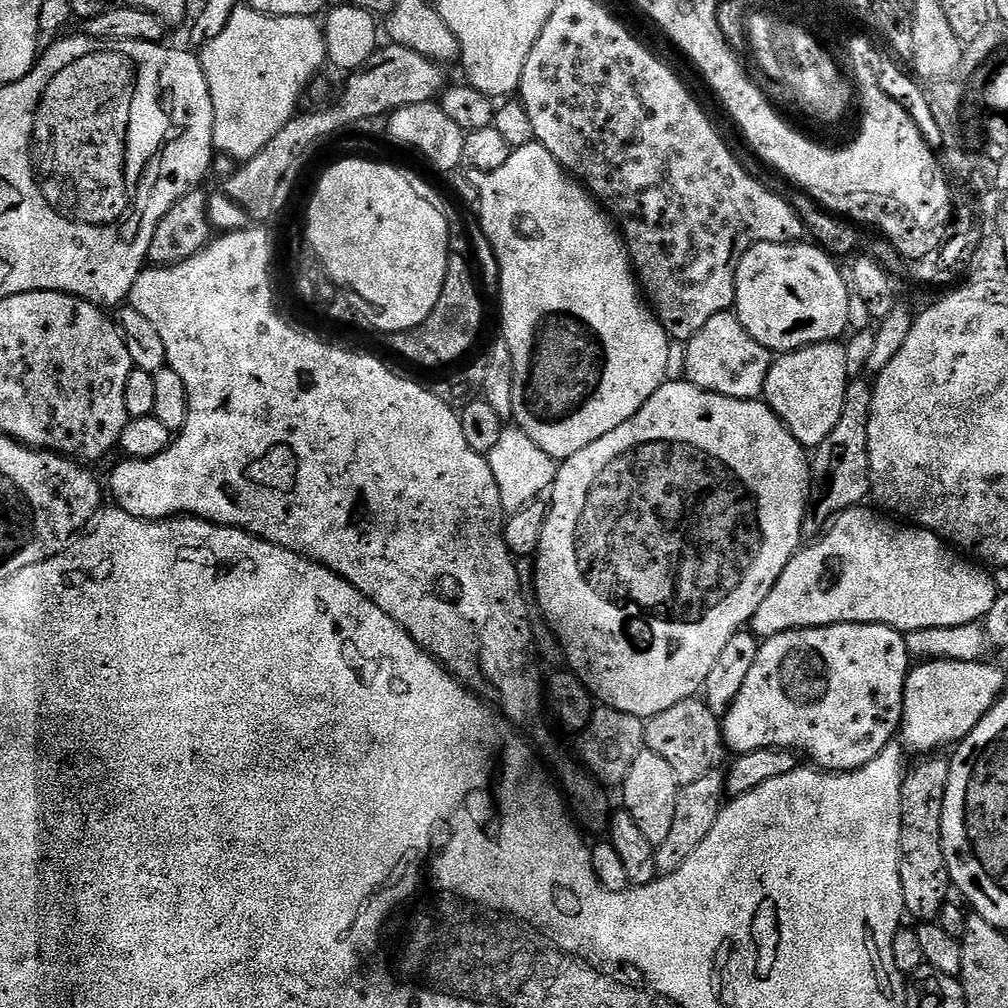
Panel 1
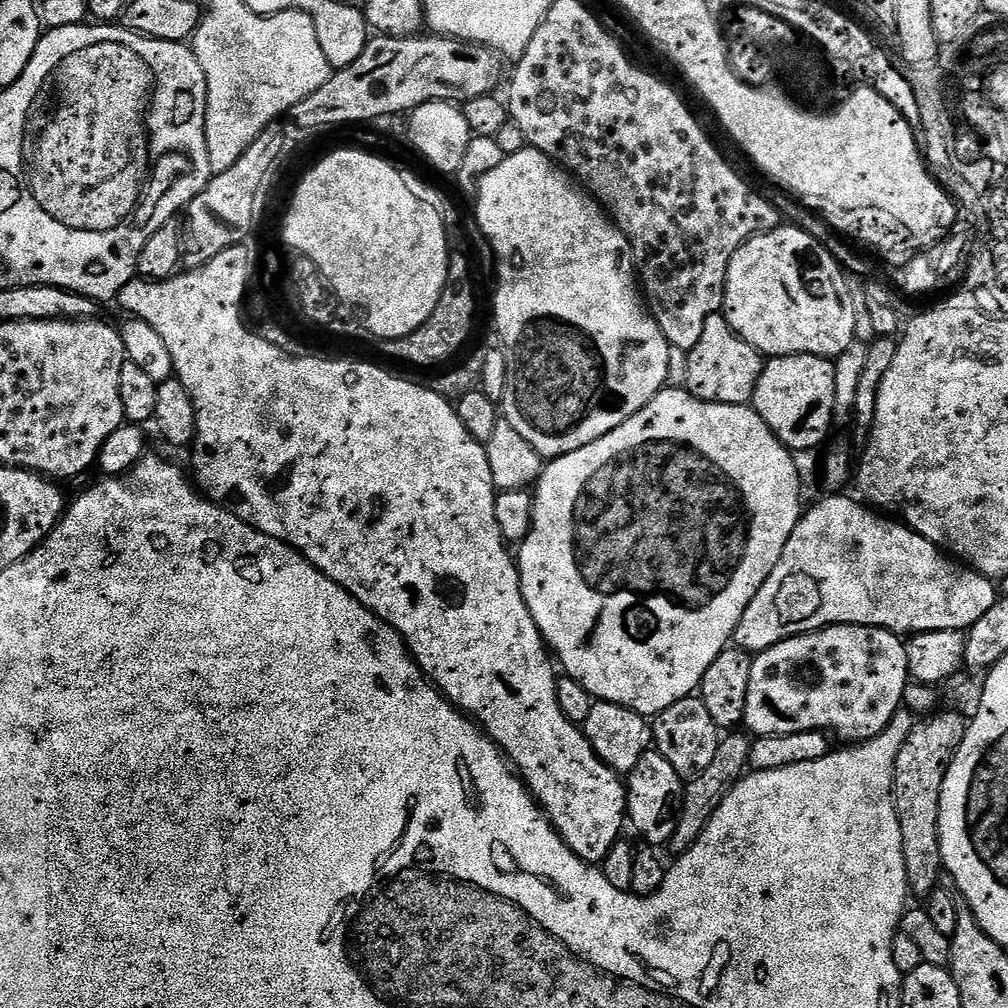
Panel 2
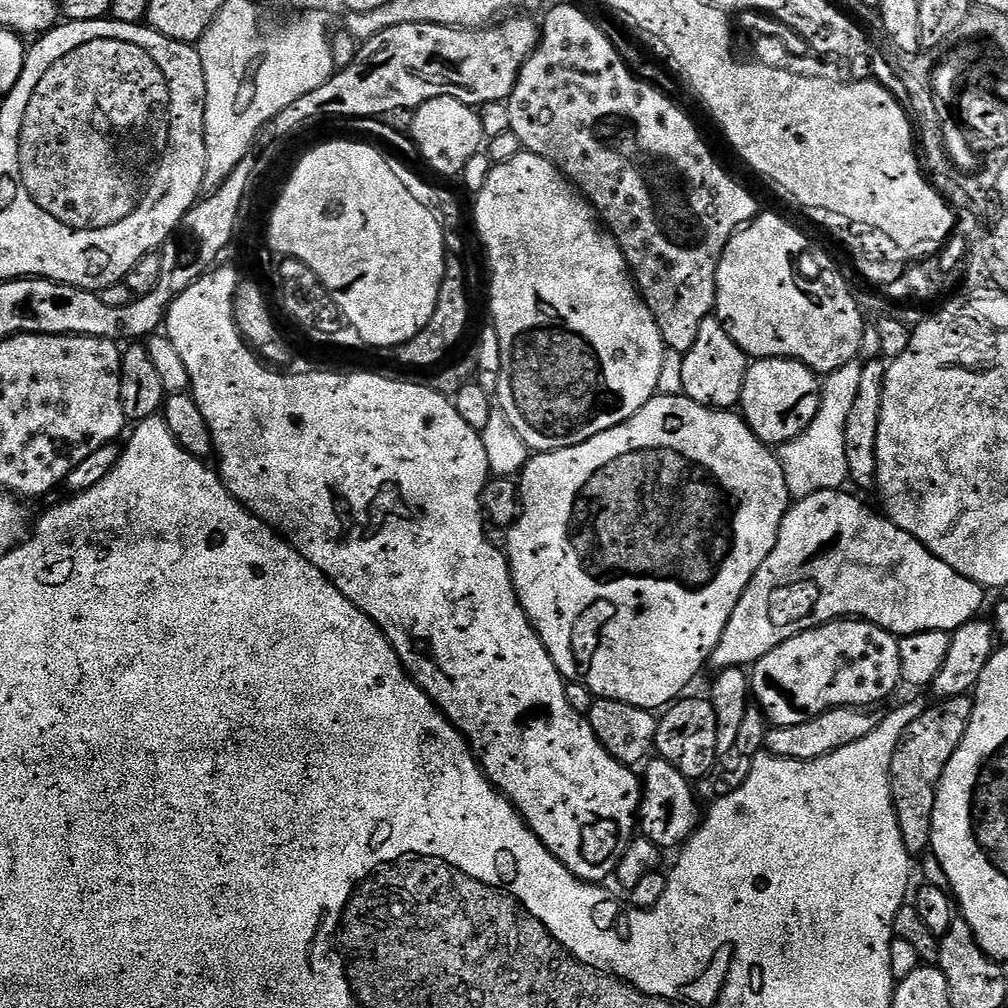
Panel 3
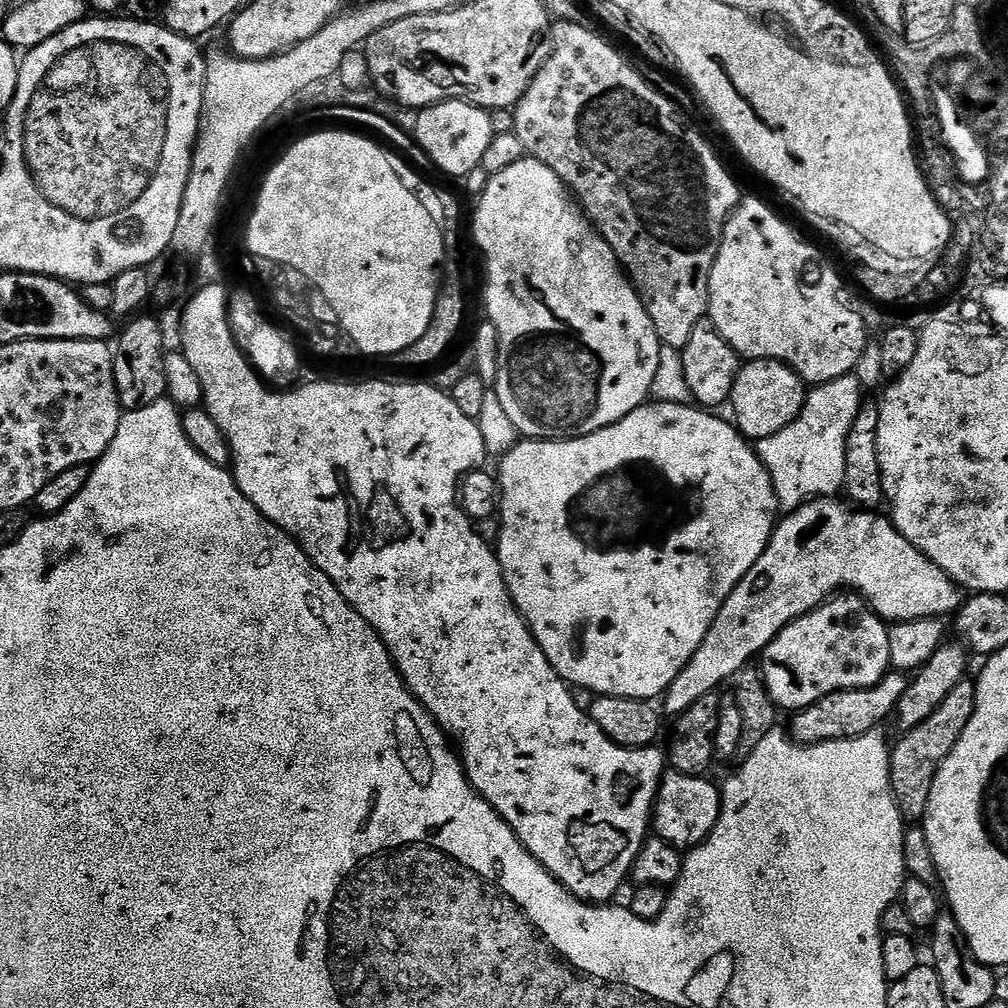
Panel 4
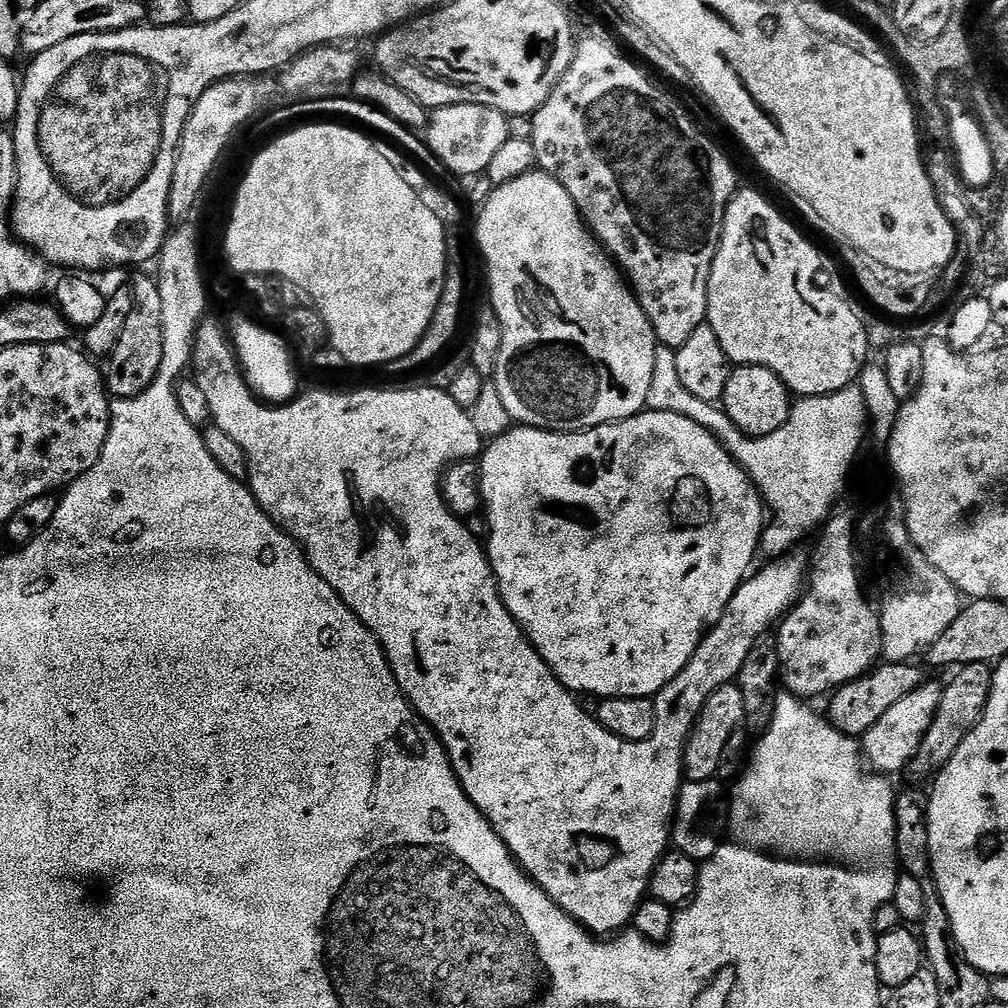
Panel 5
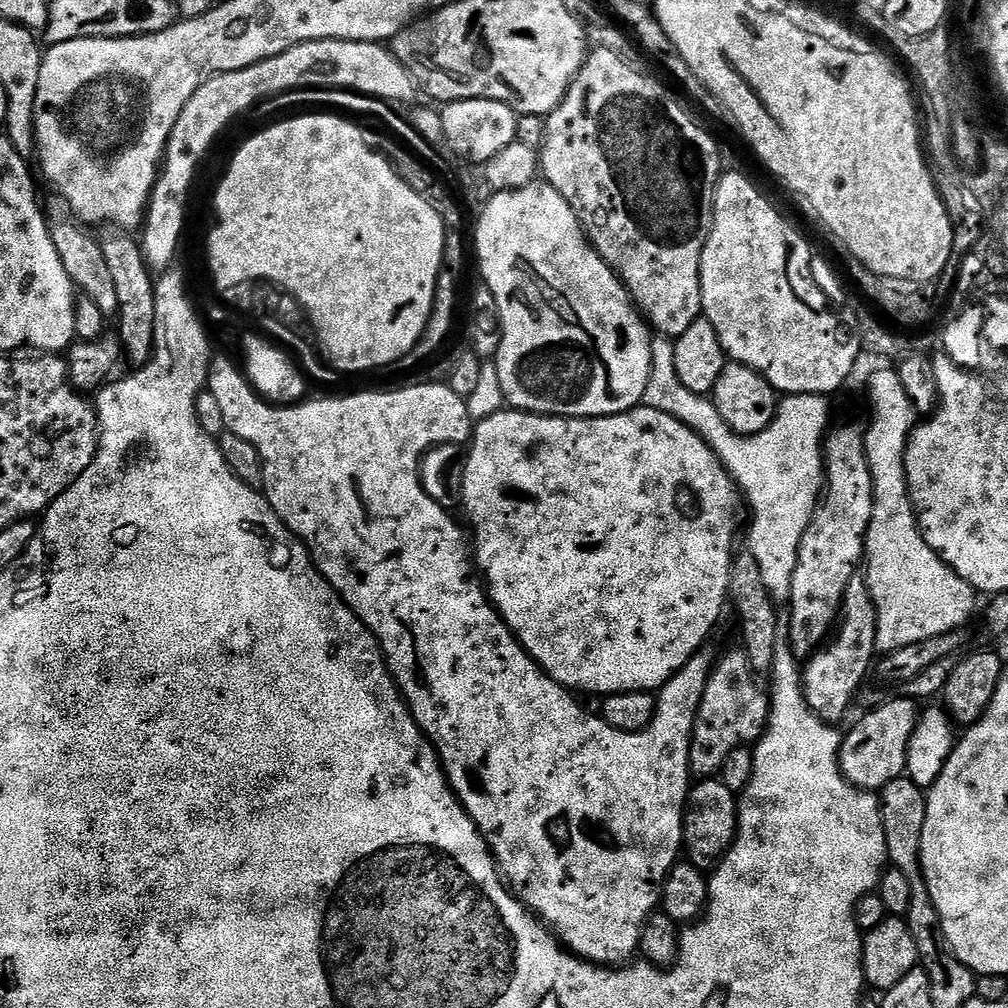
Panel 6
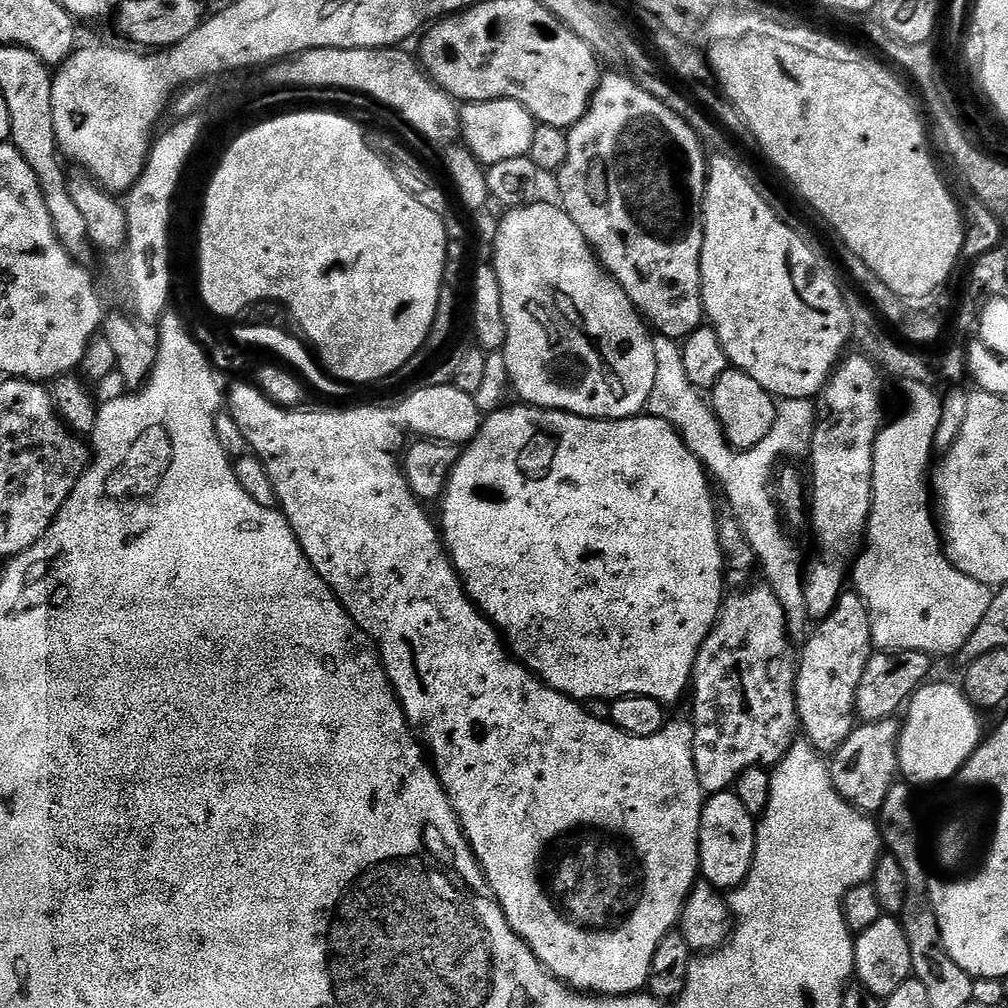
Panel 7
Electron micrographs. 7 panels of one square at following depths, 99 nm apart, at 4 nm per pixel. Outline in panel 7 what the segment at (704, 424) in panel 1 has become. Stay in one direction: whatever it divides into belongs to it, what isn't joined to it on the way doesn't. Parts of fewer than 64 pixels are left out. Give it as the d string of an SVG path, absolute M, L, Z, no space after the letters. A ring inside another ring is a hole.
M523 402L517 403L517 405L517 408L501 406L496 411L487 413L483 417L480 431L477 432L473 440L467 441L466 447L460 453L459 460L452 467L451 474L448 475L448 485L444 487L442 495L444 509L441 510L440 516L438 515L438 524L442 529L444 547L447 548L449 556L452 557L452 564L459 572L460 579L464 581L464 589L472 597L477 608L496 625L497 629L502 633L507 647L515 653L520 663L525 668L532 669L544 683L561 692L563 696L570 696L577 702L587 702L594 698L602 698L611 702L617 696L649 696L659 700L665 706L678 703L680 695L683 692L685 695L689 691L692 683L692 671L698 658L698 650L715 624L716 615L720 612L720 606L726 590L726 559L724 551L720 547L719 530L716 525L716 496L714 495L714 488L710 483L708 472L695 454L686 446L686 442L682 442L682 438L674 430L674 426L670 426L670 422L666 422L657 416L641 414L639 416L631 416L625 420L591 420L585 416L575 416L569 412L557 412L555 408L534 408Z

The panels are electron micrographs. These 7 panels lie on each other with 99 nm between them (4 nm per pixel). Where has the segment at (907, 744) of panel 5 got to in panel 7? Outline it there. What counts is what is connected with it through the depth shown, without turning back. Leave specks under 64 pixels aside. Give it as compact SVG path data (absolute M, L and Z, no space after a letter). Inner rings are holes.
M896 718L857 723L840 748L831 753L830 771L838 794L865 814L879 813L886 794L890 794L890 786L897 783L900 725L901 721Z

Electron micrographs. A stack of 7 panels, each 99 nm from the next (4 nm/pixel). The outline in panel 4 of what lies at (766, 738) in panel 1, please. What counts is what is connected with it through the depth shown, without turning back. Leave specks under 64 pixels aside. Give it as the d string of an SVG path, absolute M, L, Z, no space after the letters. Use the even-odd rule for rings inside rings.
M840 594L786 625L764 647L763 680L777 709L788 714L814 706L826 694L875 688L892 668L889 625L855 594Z

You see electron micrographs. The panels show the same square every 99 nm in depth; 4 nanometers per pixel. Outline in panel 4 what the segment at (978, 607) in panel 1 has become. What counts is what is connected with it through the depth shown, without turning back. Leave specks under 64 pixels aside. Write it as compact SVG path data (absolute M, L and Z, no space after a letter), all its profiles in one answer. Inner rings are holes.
M821 498L811 500L810 503L802 505L802 507L789 511L788 516L777 523L776 529L772 531L770 542L766 546L766 550L762 554L762 558L758 558L758 562L754 562L751 570L742 578L742 582L738 582L738 586L730 594L730 598L726 598L726 602L722 606L722 610L718 614L718 618L710 626L710 630L706 634L706 638L702 642L702 646L698 646L698 650L690 658L690 662L686 662L686 666L678 674L678 678L668 687L666 693L666 701L668 700L668 712L672 718L678 718L686 710L690 710L690 706L694 706L696 702L702 698L713 695L717 691L719 684L726 685L733 679L737 672L747 669L752 659L759 657L763 653L764 647L778 635L781 630L788 624L794 623L798 618L802 618L806 613L819 608L821 604L833 599L837 594L843 593L845 590L851 590L860 599L865 600L872 607L873 612L877 612L885 622L903 622L905 620L935 620L937 618L951 617L960 611L962 603L961 589L945 574L941 568L934 566L934 562L930 562L930 558L926 558L926 554L922 554L922 550L918 550L911 544L899 530L892 525L891 519L887 515L876 516L872 510L857 510L855 507L849 506L847 503L839 504L841 501L836 498Z

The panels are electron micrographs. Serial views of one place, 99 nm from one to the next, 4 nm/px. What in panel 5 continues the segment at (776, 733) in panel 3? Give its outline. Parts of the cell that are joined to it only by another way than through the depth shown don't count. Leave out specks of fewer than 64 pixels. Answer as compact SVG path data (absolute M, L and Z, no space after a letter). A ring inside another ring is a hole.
M880 662L867 676L859 676L835 689L831 697L833 700L829 702L828 712L826 711L828 723L842 734L863 738L870 726L874 726L874 722L878 722L878 718L882 718L882 714L890 710L890 706L896 705L900 699L906 698L906 694L918 690L918 686L926 683L925 669L915 668L914 665L912 662Z

